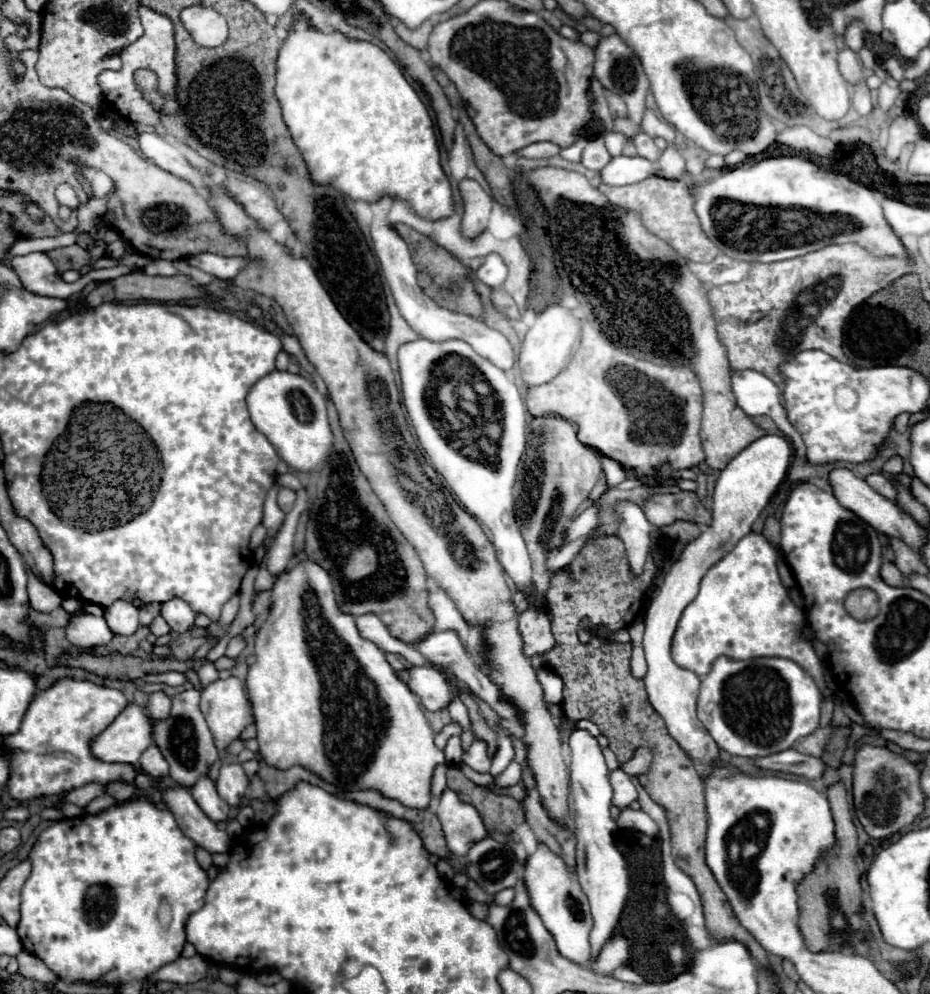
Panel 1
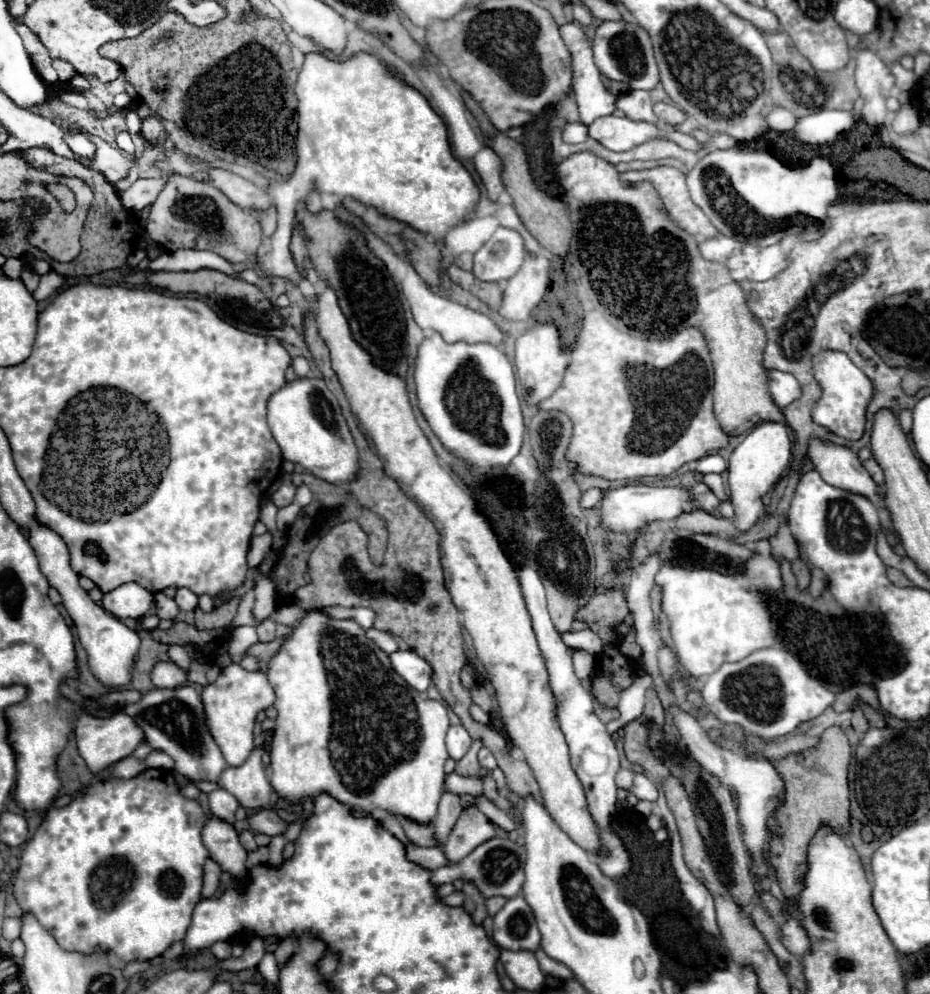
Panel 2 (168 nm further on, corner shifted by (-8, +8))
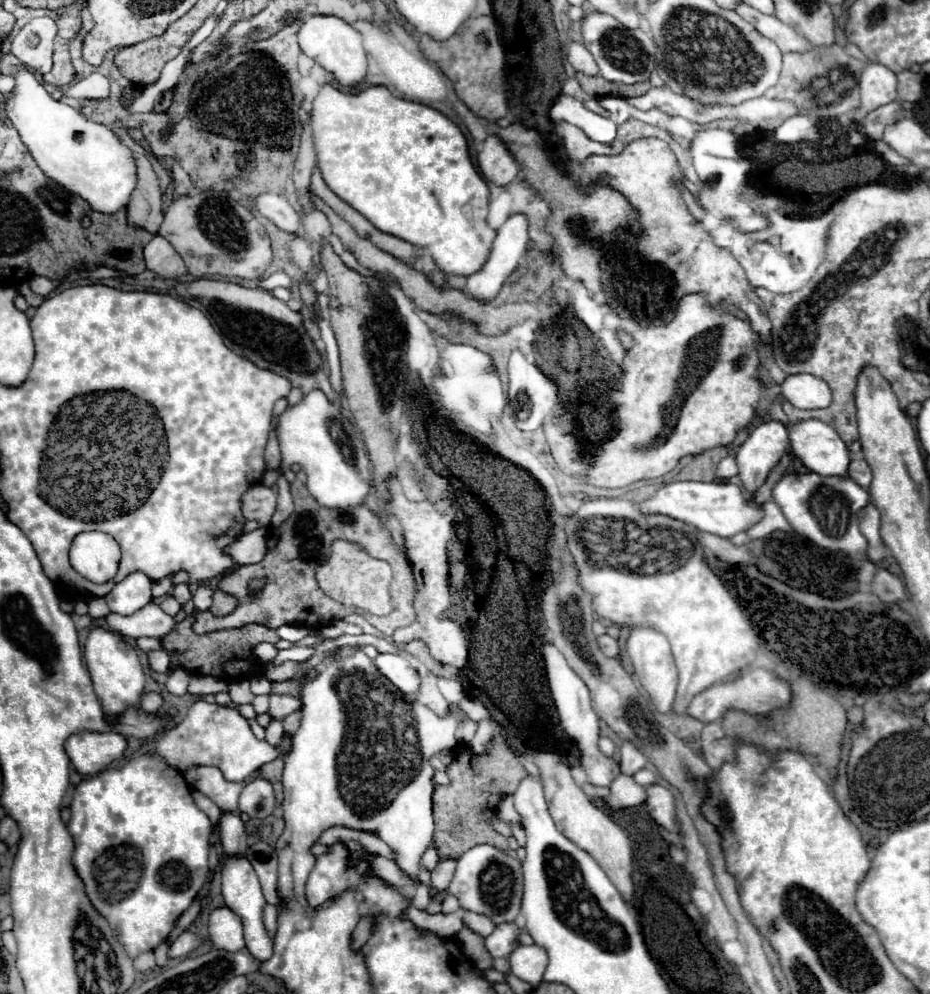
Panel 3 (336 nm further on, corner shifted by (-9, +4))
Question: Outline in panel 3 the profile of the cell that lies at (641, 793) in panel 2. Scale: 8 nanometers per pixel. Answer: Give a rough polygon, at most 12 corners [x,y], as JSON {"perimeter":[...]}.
{"perimeter":[[647,785],[647,811],[665,829],[679,831],[675,797]]}

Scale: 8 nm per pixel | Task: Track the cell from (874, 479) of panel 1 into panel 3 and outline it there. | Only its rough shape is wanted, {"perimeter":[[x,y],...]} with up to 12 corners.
{"perimeter":[[853,459],[849,477],[863,489],[873,479],[865,459]]}

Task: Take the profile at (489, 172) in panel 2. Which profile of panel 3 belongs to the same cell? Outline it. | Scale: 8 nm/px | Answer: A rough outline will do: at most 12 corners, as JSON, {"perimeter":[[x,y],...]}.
{"perimeter":[[489,135],[477,155],[485,179],[499,187],[519,177],[517,161]]}

